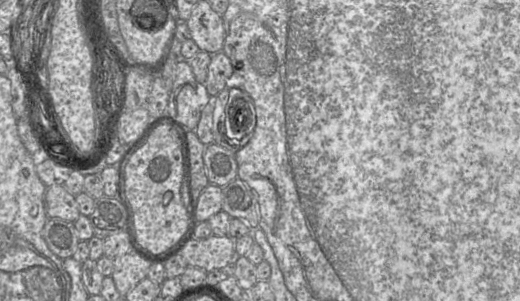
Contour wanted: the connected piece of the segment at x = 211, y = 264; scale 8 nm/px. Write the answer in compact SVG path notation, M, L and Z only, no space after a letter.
M217 235L204 239L191 239L180 254L189 266L207 272L219 270L240 257L236 255L233 238Z

